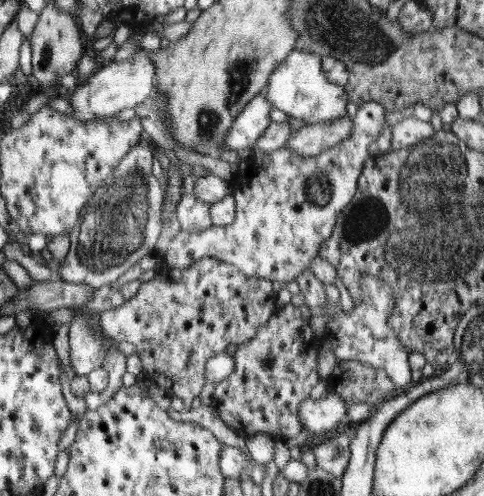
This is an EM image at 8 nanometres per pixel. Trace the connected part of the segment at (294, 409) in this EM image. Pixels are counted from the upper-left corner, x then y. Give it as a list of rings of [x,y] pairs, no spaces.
[[[292,303],[283,306],[282,311],[270,317],[256,336],[240,343],[234,352],[234,371],[224,380],[216,383],[216,390],[211,399],[211,407],[226,425],[244,438],[257,433],[270,433],[270,437],[286,439],[299,435],[304,429],[300,415],[300,405],[310,396],[310,390],[318,384],[320,374],[316,370],[316,348],[310,344],[315,334],[310,324],[302,318],[300,309]]]

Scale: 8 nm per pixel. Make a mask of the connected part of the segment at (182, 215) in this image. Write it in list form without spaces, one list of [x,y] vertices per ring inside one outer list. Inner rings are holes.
[[[193,193],[183,195],[182,200],[178,202],[177,211],[178,224],[182,231],[188,234],[201,234],[212,224],[212,216],[210,216],[210,204],[196,200]]]

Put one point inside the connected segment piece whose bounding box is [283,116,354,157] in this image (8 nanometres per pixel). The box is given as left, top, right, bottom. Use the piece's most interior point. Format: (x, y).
(310, 140)

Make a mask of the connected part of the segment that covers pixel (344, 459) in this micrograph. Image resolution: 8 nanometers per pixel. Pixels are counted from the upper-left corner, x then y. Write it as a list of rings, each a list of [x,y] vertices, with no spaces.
[[[344,434],[326,443],[322,442],[318,448],[314,448],[316,466],[341,479],[349,464],[350,444],[350,438]]]

